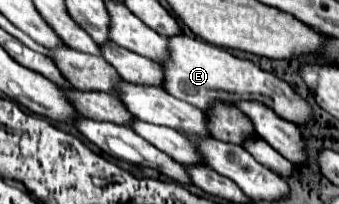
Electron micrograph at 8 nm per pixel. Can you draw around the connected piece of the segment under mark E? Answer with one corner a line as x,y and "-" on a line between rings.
172,35
166,41
168,57
160,61
160,65
164,71
162,87
170,95
204,111
210,109
214,99
222,99
228,103
234,103
238,99
254,99
270,105
270,109
274,109
286,121
306,123
308,119
312,119
310,105
302,97
298,97
286,81
262,71
252,61
238,59
218,45
210,45
202,39
194,39
188,35

